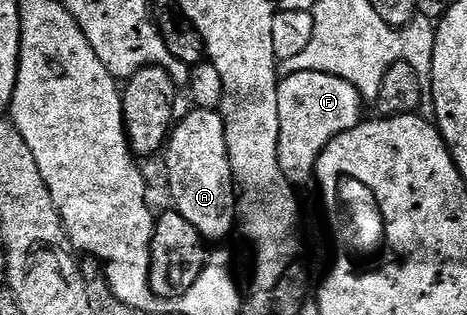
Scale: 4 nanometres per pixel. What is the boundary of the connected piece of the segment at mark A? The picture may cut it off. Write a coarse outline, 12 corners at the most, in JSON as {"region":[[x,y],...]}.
{"region":[[196,106],[161,160],[174,210],[200,239],[237,223],[225,125]]}

